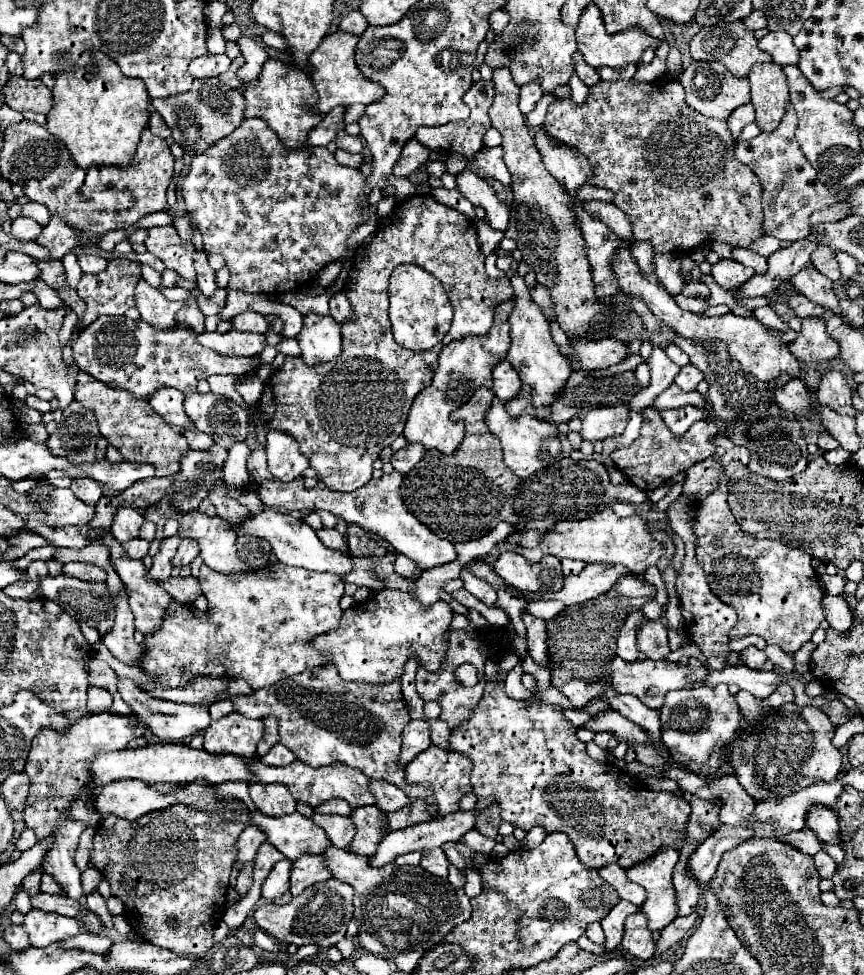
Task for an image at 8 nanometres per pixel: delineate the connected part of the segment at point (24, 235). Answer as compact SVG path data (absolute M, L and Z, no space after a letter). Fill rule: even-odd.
M17 217L11 225L11 235L19 241L33 241L39 233L41 233L41 225L37 225L33 219L29 217Z

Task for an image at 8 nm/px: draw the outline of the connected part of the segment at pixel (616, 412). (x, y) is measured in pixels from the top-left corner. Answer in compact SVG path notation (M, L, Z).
M615 405L615 407L595 407L583 417L581 437L595 443L603 441L611 435L621 435L625 431L629 417L629 405Z

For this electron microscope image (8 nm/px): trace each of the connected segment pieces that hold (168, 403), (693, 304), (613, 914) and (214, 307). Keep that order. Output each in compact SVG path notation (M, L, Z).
M159 389L151 399L151 407L157 415L161 415L165 421L169 421L171 425L175 425L173 429L177 433L185 433L185 431L195 431L195 425L189 421L185 409L183 409L183 399L185 395L177 389Z
M683 293L679 295L673 295L673 299L687 311L693 311L697 315L701 315L705 309L707 309L707 301L705 299L695 299L695 297L685 297Z
M619 901L611 911L609 915L601 921L601 927L605 931L605 949L607 951L613 951L615 947L621 945L621 939L623 939L623 921L627 915L635 913L637 907L629 901Z
M191 289L189 295L197 299L197 305L199 305L199 309L205 313L205 317L209 317L209 315L219 315L221 309L223 309L225 303L227 303L227 289L219 289L219 291L215 291L215 295L211 295L211 297L205 297L205 295L201 295L197 289Z

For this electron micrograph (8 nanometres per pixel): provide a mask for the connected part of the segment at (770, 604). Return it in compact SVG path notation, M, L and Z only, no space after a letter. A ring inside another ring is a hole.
M721 473L719 487L695 505L695 515L693 515L693 533L697 535L695 557L707 575L707 583L711 585L711 591L723 603L731 605L739 615L739 621L729 633L731 639L741 639L745 635L759 635L769 645L779 645L785 653L795 653L803 643L811 641L813 631L825 619L825 613L821 609L823 591L819 587L819 577L811 567L811 555L801 549L787 547L773 539L753 539L747 533L743 533L727 505L727 483L729 483L727 475Z

